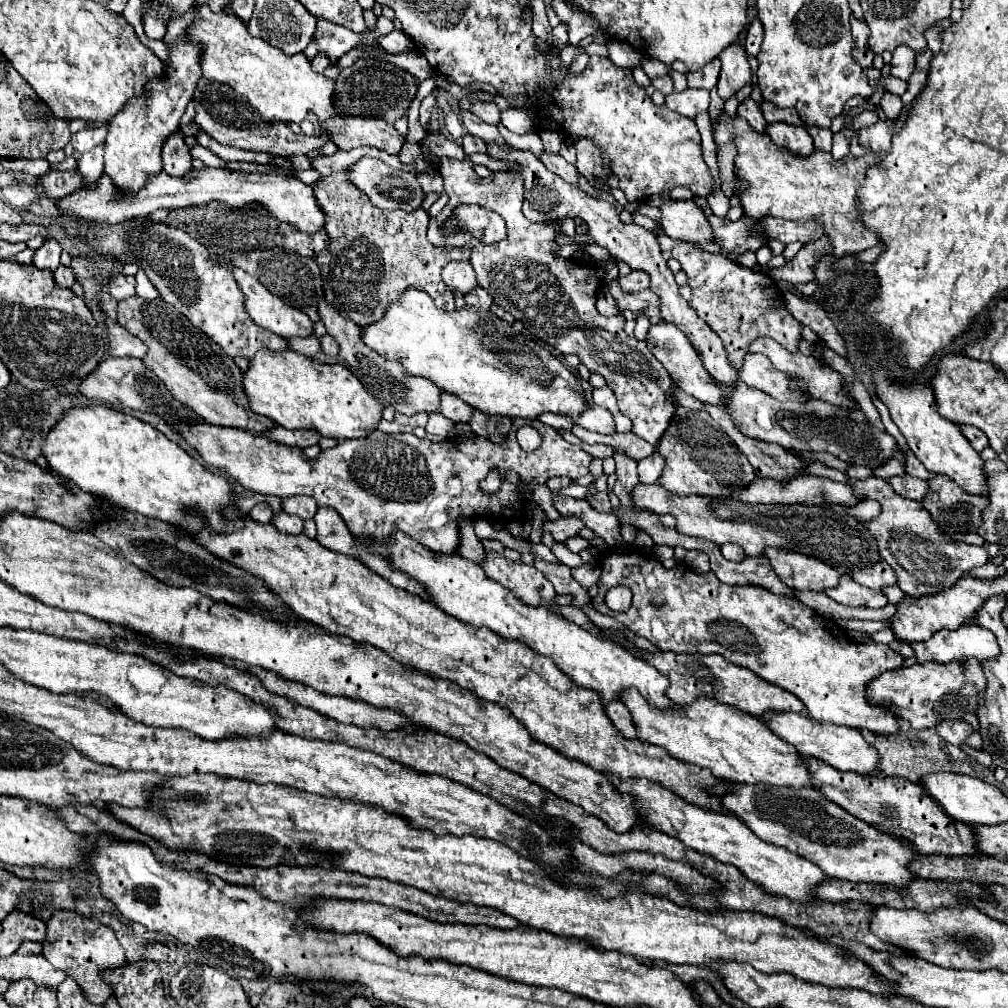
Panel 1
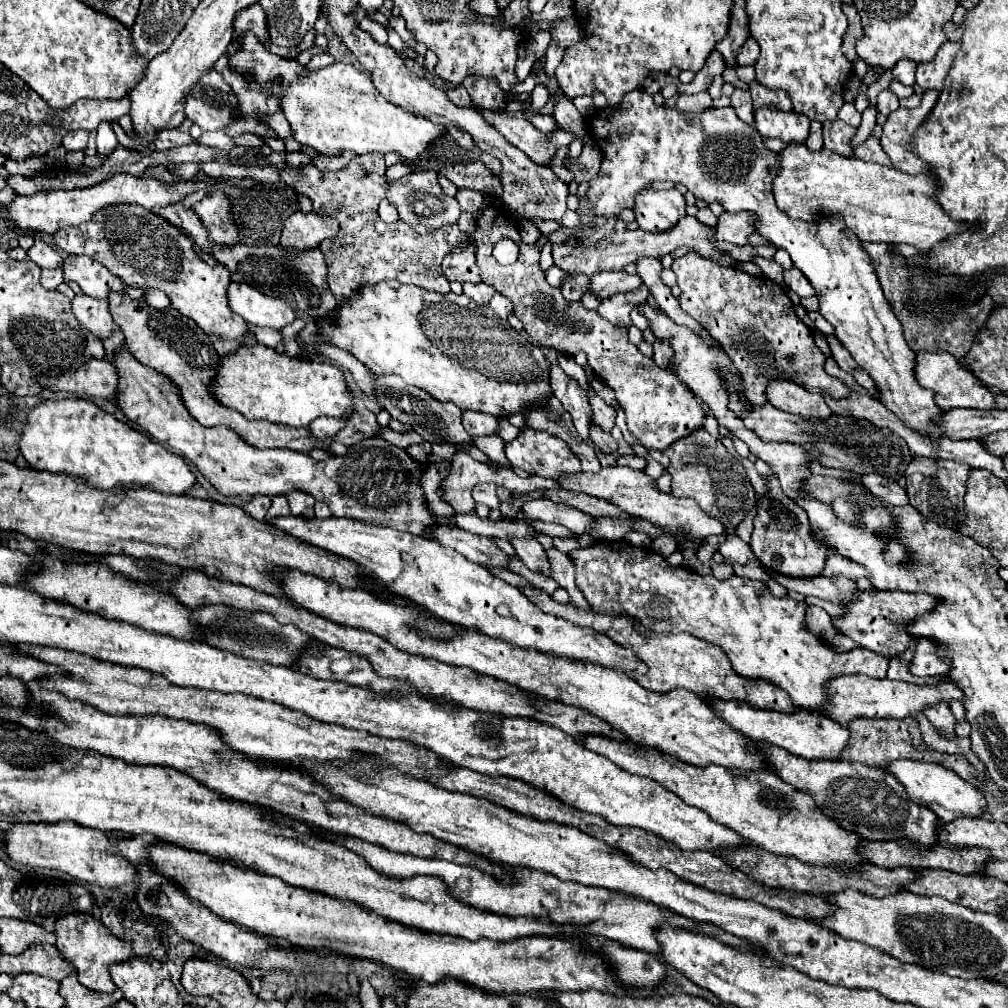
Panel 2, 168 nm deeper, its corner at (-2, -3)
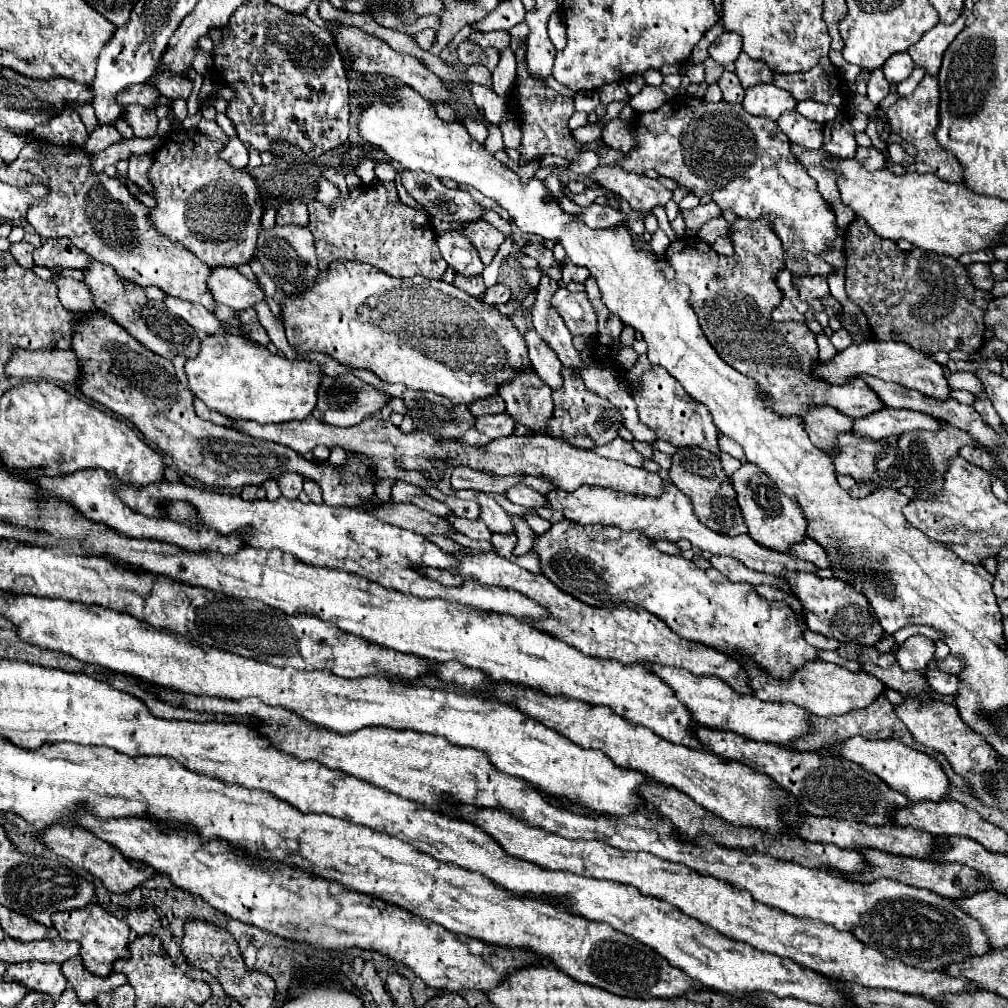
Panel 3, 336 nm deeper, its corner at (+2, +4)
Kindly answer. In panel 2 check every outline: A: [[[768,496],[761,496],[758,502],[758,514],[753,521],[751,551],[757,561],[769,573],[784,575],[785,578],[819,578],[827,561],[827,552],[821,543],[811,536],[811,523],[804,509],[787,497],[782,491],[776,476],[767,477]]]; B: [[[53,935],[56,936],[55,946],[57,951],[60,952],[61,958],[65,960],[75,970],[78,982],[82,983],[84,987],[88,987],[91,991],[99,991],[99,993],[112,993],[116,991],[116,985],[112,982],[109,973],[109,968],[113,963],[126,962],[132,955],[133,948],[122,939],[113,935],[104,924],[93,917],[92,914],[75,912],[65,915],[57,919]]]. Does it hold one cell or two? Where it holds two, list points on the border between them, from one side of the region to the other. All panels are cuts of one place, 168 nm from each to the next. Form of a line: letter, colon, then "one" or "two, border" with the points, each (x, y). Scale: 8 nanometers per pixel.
A: one
B: one

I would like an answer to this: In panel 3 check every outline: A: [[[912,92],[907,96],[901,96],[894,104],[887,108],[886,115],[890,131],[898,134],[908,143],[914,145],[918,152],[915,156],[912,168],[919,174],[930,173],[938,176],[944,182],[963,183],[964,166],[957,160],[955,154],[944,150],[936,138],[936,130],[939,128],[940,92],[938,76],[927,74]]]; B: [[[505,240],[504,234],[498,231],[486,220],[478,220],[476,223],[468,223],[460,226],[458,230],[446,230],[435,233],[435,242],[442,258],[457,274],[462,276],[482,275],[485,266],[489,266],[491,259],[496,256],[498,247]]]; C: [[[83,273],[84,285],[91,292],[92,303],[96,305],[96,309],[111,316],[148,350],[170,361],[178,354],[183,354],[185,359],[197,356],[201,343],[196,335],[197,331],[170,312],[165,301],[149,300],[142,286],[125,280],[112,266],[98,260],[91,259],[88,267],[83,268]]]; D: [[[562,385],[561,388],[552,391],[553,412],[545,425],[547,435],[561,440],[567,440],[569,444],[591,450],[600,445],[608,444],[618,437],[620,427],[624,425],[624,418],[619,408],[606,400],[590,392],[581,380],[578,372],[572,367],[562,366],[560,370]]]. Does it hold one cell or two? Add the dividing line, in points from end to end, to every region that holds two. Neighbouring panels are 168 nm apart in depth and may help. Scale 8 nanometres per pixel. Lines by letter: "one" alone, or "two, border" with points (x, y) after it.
A: one
B: two, border (456, 230), (472, 245), (479, 259), (485, 265)
C: one
D: one

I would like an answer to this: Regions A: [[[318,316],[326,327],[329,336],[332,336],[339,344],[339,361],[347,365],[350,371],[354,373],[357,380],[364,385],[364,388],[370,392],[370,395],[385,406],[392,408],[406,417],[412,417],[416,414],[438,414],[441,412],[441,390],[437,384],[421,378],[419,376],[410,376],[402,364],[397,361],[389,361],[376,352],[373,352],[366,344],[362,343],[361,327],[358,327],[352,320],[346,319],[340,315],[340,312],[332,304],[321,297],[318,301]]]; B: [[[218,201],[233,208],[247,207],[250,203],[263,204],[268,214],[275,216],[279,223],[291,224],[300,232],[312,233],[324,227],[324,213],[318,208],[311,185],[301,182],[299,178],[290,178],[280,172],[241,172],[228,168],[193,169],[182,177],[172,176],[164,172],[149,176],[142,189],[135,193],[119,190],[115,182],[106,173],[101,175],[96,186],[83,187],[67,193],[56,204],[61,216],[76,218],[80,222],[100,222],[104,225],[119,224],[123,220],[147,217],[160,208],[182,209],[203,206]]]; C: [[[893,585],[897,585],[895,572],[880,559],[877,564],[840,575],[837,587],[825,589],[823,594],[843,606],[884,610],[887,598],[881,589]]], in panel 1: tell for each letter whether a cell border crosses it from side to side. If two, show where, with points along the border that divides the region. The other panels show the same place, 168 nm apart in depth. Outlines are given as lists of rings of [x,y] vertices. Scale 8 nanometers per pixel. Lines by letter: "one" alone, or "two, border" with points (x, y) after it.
A: one
B: one
C: two, border (846, 575), (867, 587), (880, 590)

